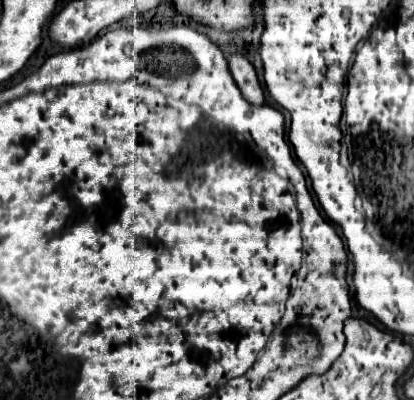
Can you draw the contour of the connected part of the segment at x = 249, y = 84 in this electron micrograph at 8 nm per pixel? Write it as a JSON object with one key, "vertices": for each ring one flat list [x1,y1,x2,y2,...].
{"vertices":[[233,54,227,58,229,60,229,68,231,68,231,74,241,90,241,94,251,100,251,104,261,104,265,106,265,96,263,96,263,88,259,84,259,78,257,78,257,72,253,68,253,64,241,56,241,54]]}

